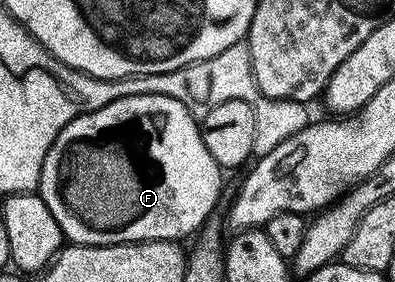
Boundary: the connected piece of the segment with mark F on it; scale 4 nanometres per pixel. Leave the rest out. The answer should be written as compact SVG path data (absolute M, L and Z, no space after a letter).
M139 94L119 98L94 112L84 112L60 132L51 150L47 150L45 155L45 161L41 167L39 195L43 198L43 202L47 202L47 210L55 214L55 222L59 222L61 235L66 241L75 244L130 244L144 240L177 242L182 239L180 236L189 236L193 231L196 233L212 217L209 215L212 214L213 207L221 196L221 175L223 175L222 167L217 164L215 158L211 156L211 151L204 145L200 123L189 113L187 106L183 106L183 102L175 98L167 98L163 94Z

